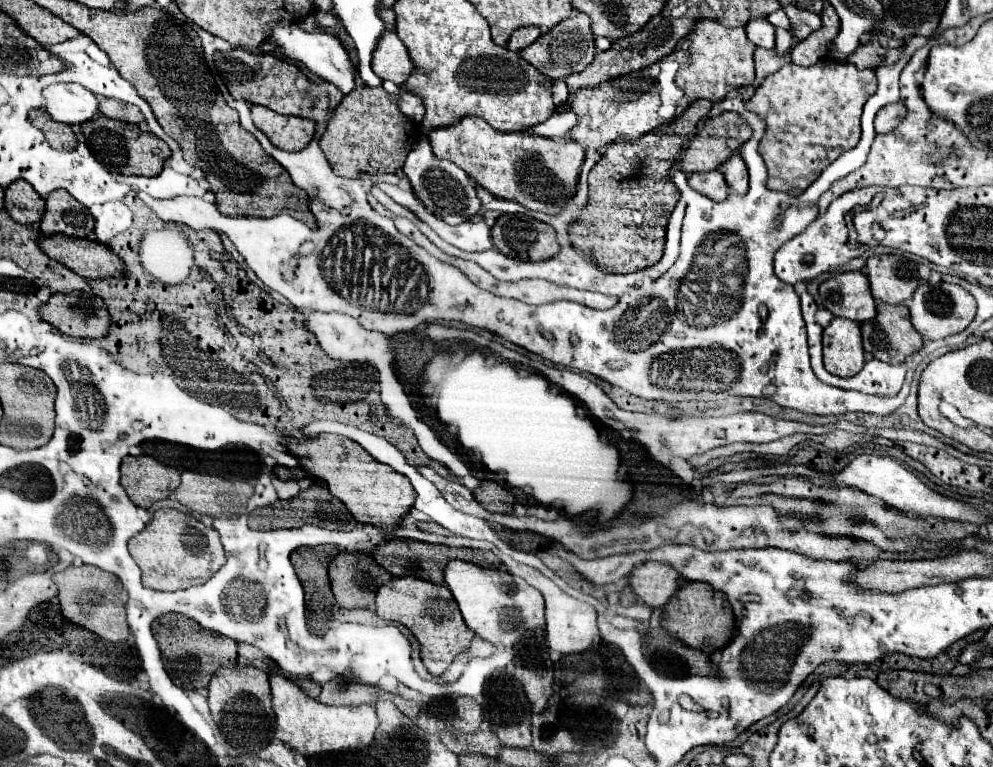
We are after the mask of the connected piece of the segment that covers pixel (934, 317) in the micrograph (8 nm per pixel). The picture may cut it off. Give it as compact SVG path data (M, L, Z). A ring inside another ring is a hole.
M922 283L912 299L908 301L908 309L910 309L910 319L912 319L912 325L914 329L924 337L924 339L944 339L948 335L954 335L954 333L960 333L964 331L970 321L974 319L976 315L976 301L974 297L962 289L960 285L954 285L954 283L940 283L940 285L928 285L928 283Z

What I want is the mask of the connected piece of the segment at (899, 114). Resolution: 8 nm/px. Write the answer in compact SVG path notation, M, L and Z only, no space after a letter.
M902 101L882 107L882 109L876 113L876 119L874 119L876 133L892 133L892 131L900 125L900 121L902 121L904 117L906 117L906 107L904 107Z

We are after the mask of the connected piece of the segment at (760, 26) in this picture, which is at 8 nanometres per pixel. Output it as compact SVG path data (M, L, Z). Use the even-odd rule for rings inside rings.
M766 17L750 19L750 23L746 25L746 35L756 47L764 47L764 49L774 47L774 27L768 23Z

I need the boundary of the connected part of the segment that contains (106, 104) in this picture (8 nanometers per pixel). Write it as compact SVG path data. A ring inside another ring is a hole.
M102 99L100 101L100 111L102 111L102 115L106 115L110 119L124 121L124 123L134 123L134 125L144 123L144 115L140 113L138 107L116 101L116 99Z

